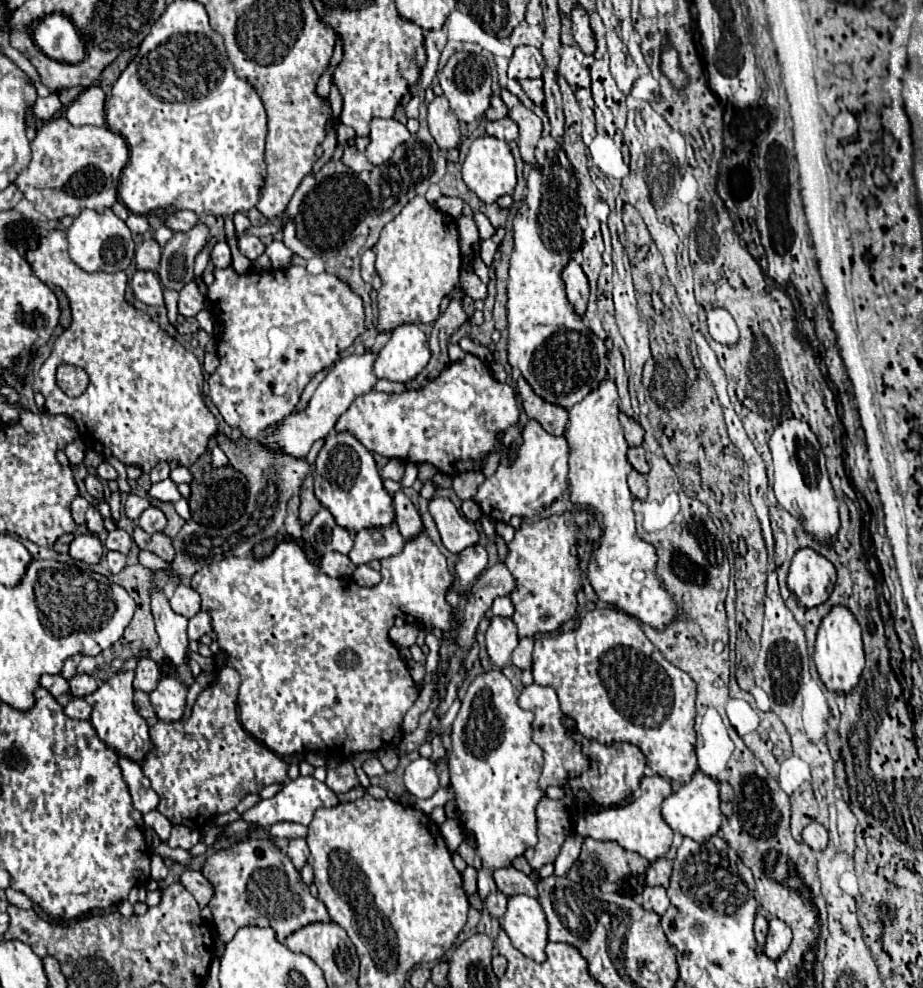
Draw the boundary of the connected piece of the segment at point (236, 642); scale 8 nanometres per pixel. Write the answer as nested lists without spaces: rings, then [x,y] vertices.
[[[420,532],[414,540],[406,542],[404,550],[398,556],[382,560],[380,574],[382,574],[382,582],[370,588],[358,586],[354,580],[329,577],[306,558],[306,554],[304,554],[304,550],[298,542],[286,540],[286,542],[280,542],[274,548],[274,552],[264,560],[234,558],[232,556],[232,558],[224,558],[220,562],[212,562],[192,576],[190,584],[202,598],[202,610],[208,612],[210,618],[212,618],[212,630],[218,636],[220,650],[224,650],[228,654],[228,660],[230,660],[232,668],[236,668],[240,678],[242,678],[240,694],[238,694],[240,722],[242,722],[244,730],[248,730],[256,740],[266,744],[272,752],[276,752],[280,756],[302,754],[302,752],[318,752],[326,758],[344,758],[344,756],[348,758],[354,752],[366,752],[366,750],[380,750],[380,748],[396,746],[396,742],[400,740],[402,718],[408,712],[408,708],[414,704],[414,700],[418,698],[418,690],[414,686],[414,680],[408,672],[406,662],[400,658],[396,646],[388,638],[388,630],[390,630],[388,627],[392,627],[395,619],[400,617],[404,618],[406,622],[412,622],[412,624],[422,626],[422,628],[434,626],[434,628],[440,628],[440,630],[448,630],[448,626],[452,626],[452,610],[450,610],[444,594],[446,594],[448,586],[452,586],[452,574],[448,570],[446,556],[434,546],[434,542],[428,538],[426,532]]]

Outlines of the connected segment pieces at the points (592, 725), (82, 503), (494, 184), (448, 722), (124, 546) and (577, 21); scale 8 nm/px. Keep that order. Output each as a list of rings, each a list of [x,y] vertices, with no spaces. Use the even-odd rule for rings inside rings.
[[[596,608],[588,612],[580,626],[570,632],[540,636],[534,644],[534,682],[542,686],[552,686],[560,700],[560,710],[574,718],[578,730],[600,744],[610,742],[630,742],[638,746],[646,758],[648,766],[666,780],[690,782],[696,766],[696,732],[694,732],[694,700],[696,684],[694,680],[670,664],[658,650],[654,650],[654,668],[652,668],[652,650],[654,644],[648,642],[640,624],[624,612],[612,608]]]
[[[76,496],[70,504],[70,510],[72,510],[72,518],[76,524],[84,524],[84,518],[86,518],[86,510],[88,510],[88,502],[82,498],[82,496]]]
[[[492,136],[476,138],[464,160],[462,178],[464,178],[466,186],[486,204],[494,204],[498,200],[498,196],[512,194],[512,190],[516,186],[516,168],[514,168],[514,156],[510,152],[510,146]]]
[[[456,698],[456,700],[454,700],[454,704],[450,706],[448,714],[446,714],[446,716],[444,716],[444,718],[440,720],[435,729],[430,731],[430,735],[432,738],[436,736],[436,734],[450,733],[452,723],[456,718],[456,712],[458,712],[458,708],[460,708],[460,700]]]
[[[116,528],[116,530],[108,532],[108,538],[106,538],[104,544],[106,544],[108,550],[118,550],[118,552],[122,552],[122,554],[128,554],[128,550],[130,550],[130,546],[132,546],[132,536],[130,536],[128,532]]]
[[[580,6],[572,8],[572,36],[584,54],[594,54],[596,40],[588,22],[588,14]]]

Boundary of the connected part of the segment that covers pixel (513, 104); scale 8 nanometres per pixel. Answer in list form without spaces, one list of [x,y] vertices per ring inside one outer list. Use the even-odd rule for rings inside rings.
[[[502,88],[500,92],[504,104],[508,106],[508,116],[518,124],[520,128],[520,136],[518,136],[518,148],[520,148],[520,154],[524,158],[524,162],[528,164],[536,164],[536,158],[534,158],[534,148],[536,148],[536,142],[540,140],[542,136],[542,120],[532,112],[528,110],[514,94],[510,94],[506,88]]]

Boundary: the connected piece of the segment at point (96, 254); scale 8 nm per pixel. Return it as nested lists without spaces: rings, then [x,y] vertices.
[[[110,208],[102,214],[94,210],[82,210],[82,214],[74,220],[74,224],[66,230],[70,242],[70,258],[86,272],[118,272],[126,270],[134,260],[134,240],[130,228],[120,220]]]

